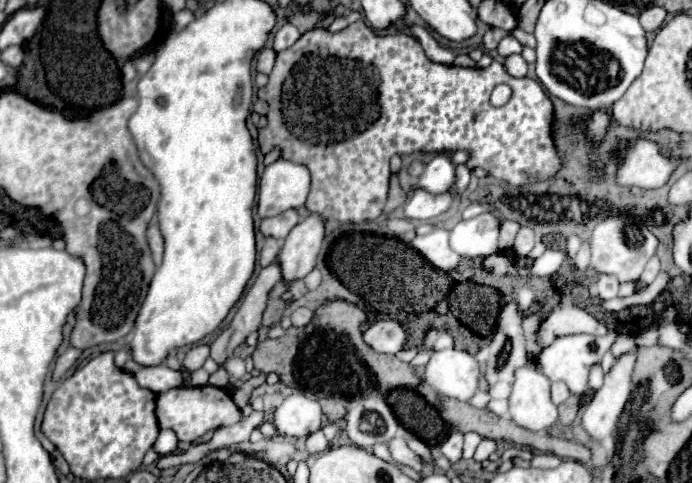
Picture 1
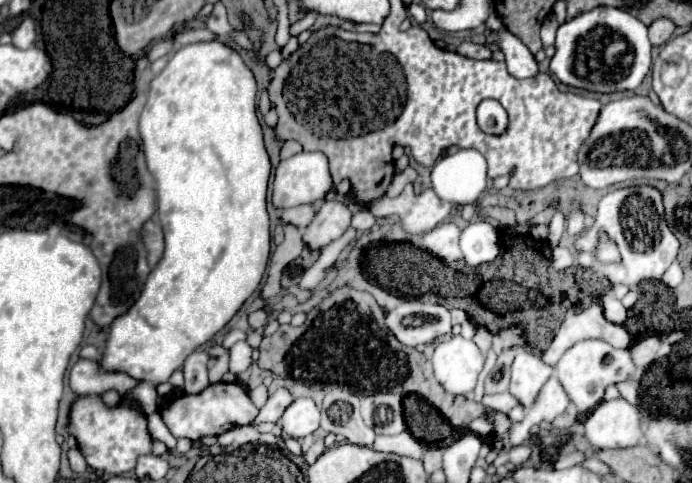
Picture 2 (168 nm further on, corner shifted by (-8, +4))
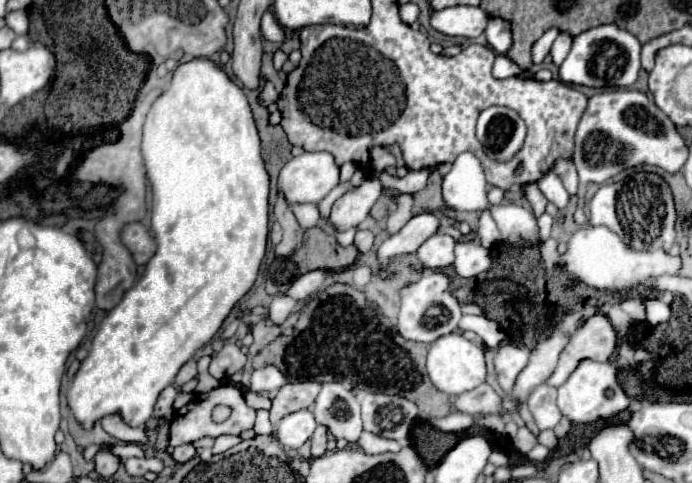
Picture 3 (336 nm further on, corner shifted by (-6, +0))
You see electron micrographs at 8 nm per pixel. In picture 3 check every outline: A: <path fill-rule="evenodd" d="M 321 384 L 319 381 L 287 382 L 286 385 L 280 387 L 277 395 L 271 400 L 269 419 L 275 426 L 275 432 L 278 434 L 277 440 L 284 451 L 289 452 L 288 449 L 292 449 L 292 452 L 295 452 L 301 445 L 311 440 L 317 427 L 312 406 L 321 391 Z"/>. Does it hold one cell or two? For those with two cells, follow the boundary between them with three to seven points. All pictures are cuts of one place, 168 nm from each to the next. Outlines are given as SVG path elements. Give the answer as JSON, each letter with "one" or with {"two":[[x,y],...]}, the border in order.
{"A":{"two":[[311,409],[305,408],[287,414],[276,426]]}}

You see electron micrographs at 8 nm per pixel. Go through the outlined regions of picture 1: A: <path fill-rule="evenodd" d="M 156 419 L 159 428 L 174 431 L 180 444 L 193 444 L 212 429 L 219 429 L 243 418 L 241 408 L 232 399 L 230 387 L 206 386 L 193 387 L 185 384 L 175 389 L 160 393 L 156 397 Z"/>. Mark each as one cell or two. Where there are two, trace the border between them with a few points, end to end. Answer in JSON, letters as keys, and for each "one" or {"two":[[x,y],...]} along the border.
{"A":"one"}

